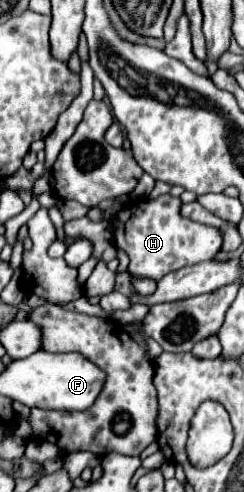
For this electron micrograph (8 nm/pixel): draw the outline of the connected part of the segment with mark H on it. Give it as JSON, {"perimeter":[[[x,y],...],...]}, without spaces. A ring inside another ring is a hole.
{"perimeter":[[[161,195],[155,201],[135,203],[123,207],[113,219],[113,241],[117,247],[127,251],[131,263],[129,271],[137,277],[161,279],[171,271],[181,267],[197,265],[201,261],[215,259],[221,249],[221,233],[215,227],[195,223],[181,217],[181,199],[171,195]]]}

